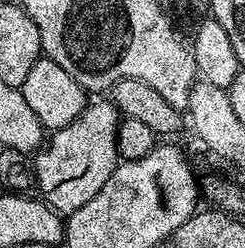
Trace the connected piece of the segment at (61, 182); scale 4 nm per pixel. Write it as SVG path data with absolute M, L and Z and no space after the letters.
M110 100L89 101L77 118L61 130L51 131L34 158L34 186L39 197L61 216L69 216L89 203L118 165L116 137L121 113Z

